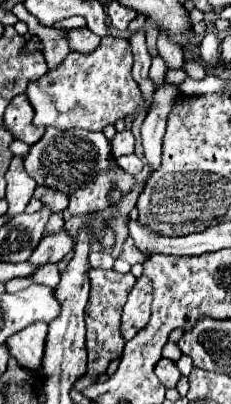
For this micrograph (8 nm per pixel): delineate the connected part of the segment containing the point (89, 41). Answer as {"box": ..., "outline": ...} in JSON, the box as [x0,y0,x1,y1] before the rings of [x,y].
{"box":[68,27,100,53],"outline":[[[86,27],[70,29],[68,41],[70,41],[72,51],[78,51],[78,53],[92,53],[92,49],[96,49],[96,45],[100,45],[100,37],[94,35],[92,31],[88,31]]]}

